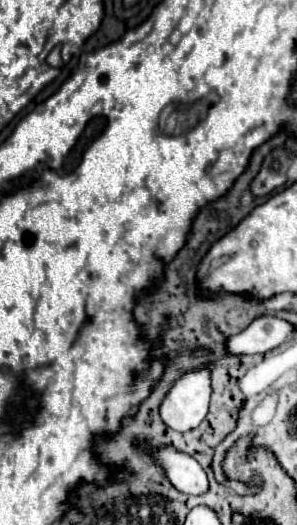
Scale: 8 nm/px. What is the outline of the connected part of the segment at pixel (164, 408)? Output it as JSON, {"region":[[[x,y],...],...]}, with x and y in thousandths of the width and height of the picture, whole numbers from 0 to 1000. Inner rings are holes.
{"region":[[[697,686],[677,701],[636,705],[582,728],[535,773],[535,792],[569,815],[636,823],[690,800],[710,758],[710,701],[717,690]]]}

